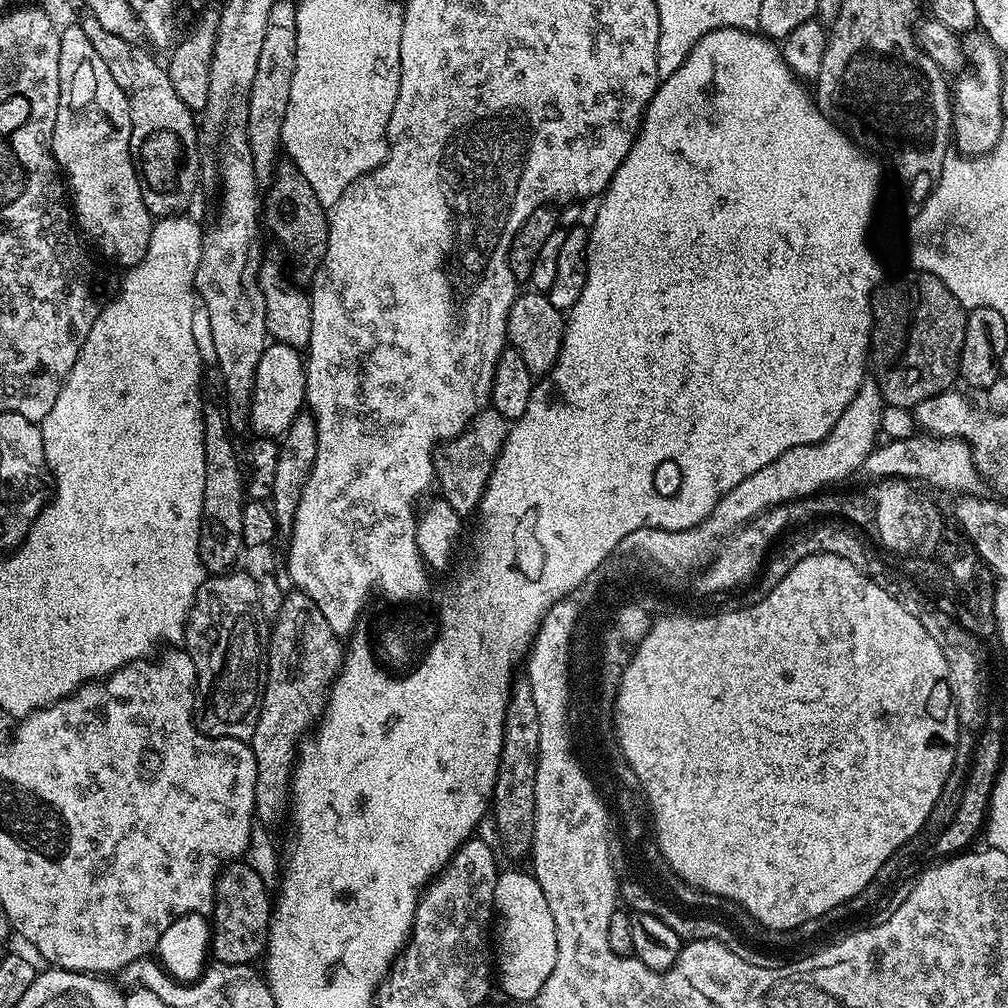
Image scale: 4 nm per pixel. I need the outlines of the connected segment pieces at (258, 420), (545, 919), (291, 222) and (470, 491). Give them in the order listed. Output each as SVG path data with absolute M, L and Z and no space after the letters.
M272 342L265 347L262 362L258 362L252 409L248 415L251 431L256 436L279 438L294 422L306 404L306 360L301 349Z
M501 871L497 875L494 886L494 912L494 968L498 973L498 988L512 1000L535 1001L542 986L546 986L546 978L550 978L550 970L554 970L554 958L558 958L558 934L554 930L550 906L546 906L546 894L542 894L542 886L538 886L531 871Z
M284 158L276 165L271 180L267 181L268 193L262 196L262 220L268 223L270 231L276 235L282 251L288 255L288 264L293 268L291 279L300 286L311 285L316 271L324 262L328 245L328 216L325 205L318 202L318 194L302 178L302 170L291 160Z
M486 407L478 413L472 423L465 428L461 436L456 439L441 443L436 450L436 479L435 483L440 484L439 495L454 508L461 518L468 518L479 509L480 499L488 485L488 479L492 473L492 467L496 464L496 459L500 456L502 446L508 437L510 422L494 407Z

